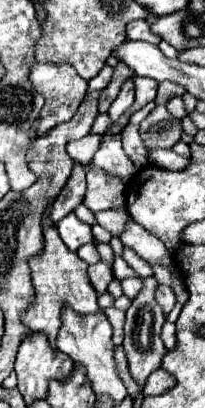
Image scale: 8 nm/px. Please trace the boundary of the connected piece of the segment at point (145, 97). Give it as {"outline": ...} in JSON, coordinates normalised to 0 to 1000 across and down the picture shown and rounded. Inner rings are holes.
{"outline":[[[659,186],[649,191],[649,201],[659,201],[659,225],[668,225],[668,235],[659,235],[659,260],[590,289],[590,304],[580,304],[580,314],[600,314],[610,304],[620,304],[620,294],[629,294],[629,279],[639,275],[659,275],[659,270],[678,270],[678,265],[698,265],[717,250],[737,250],[746,240],[756,240],[756,230],[766,230],[766,201],[756,196],[737,196],[737,191],[688,191],[688,186]]]}

